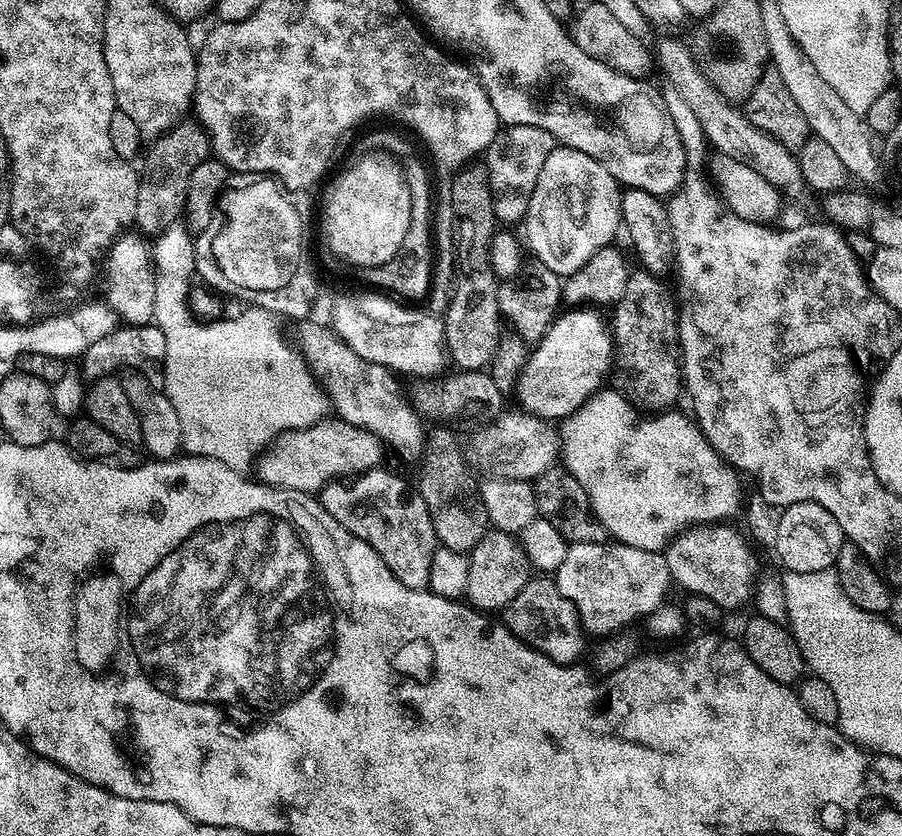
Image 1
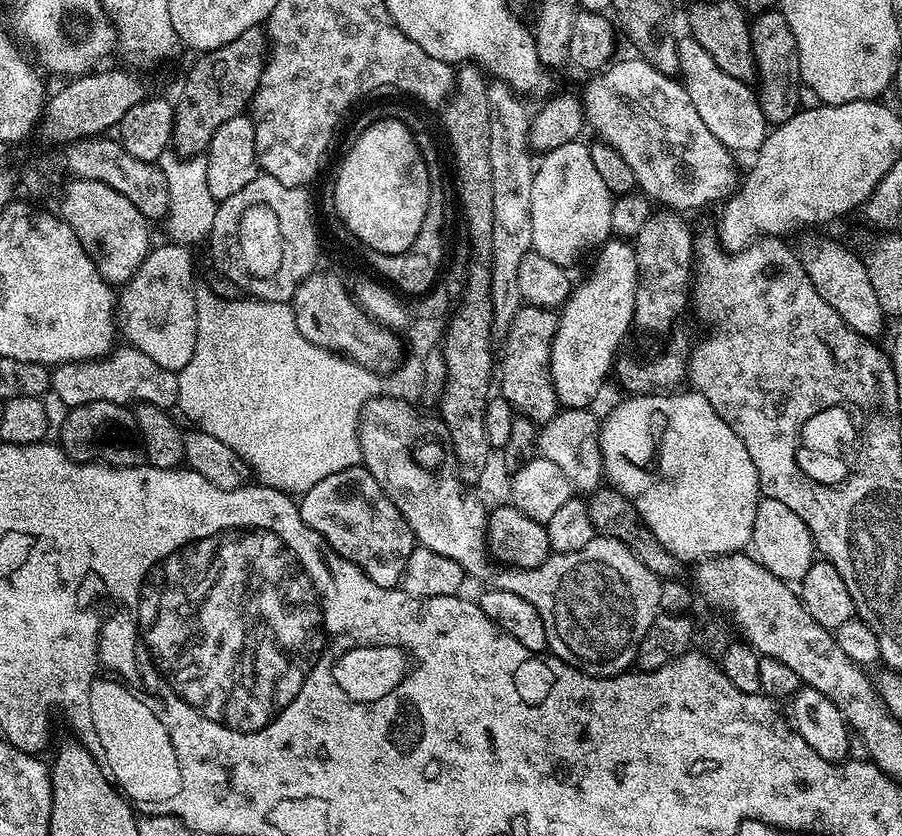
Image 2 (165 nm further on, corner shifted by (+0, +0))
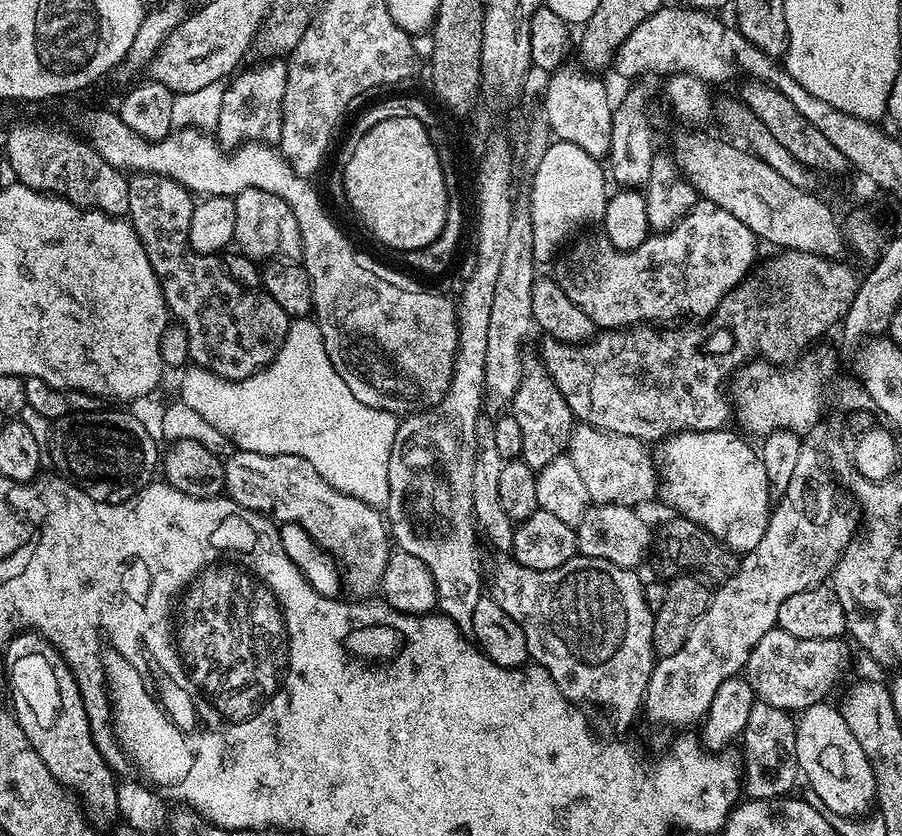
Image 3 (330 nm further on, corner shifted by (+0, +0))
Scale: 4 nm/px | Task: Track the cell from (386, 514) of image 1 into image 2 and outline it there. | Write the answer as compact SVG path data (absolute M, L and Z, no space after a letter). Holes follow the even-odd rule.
M363 466L347 468L338 470L338 474L330 474L330 478L322 478L318 486L310 486L310 490L299 497L298 503L306 526L316 531L341 560L356 564L378 586L394 588L399 585L406 570L406 562L418 546L416 535L410 530L406 518L402 518L398 506L390 502L390 498L374 478L374 474L370 474L367 468Z

